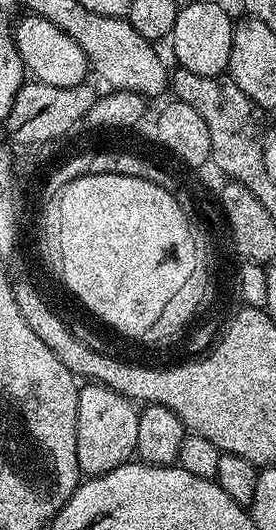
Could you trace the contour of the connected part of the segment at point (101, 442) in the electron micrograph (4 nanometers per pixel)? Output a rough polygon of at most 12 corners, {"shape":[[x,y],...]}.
{"shape":[[86,384],[76,408],[83,475],[135,457],[139,411],[110,386]]}

